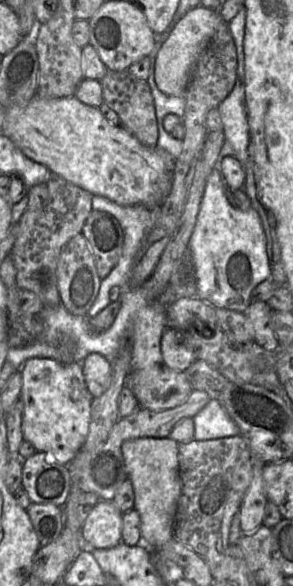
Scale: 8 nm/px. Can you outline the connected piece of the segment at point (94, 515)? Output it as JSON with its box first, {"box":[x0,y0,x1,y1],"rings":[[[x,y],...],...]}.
{"box":[82,500,123,549],"rings":[[[100,500],[86,515],[82,538],[93,548],[107,549],[121,542],[123,513],[110,500]]]}

